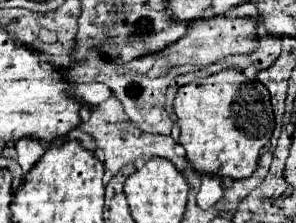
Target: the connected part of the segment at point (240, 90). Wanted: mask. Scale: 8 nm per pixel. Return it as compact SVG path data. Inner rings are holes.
M222 70L214 76L200 78L194 84L182 86L174 100L176 124L180 126L180 144L186 148L186 158L198 174L214 174L220 178L242 180L252 176L258 166L260 150L270 144L274 130L274 112L270 106L268 90L260 82L246 82L240 70Z

